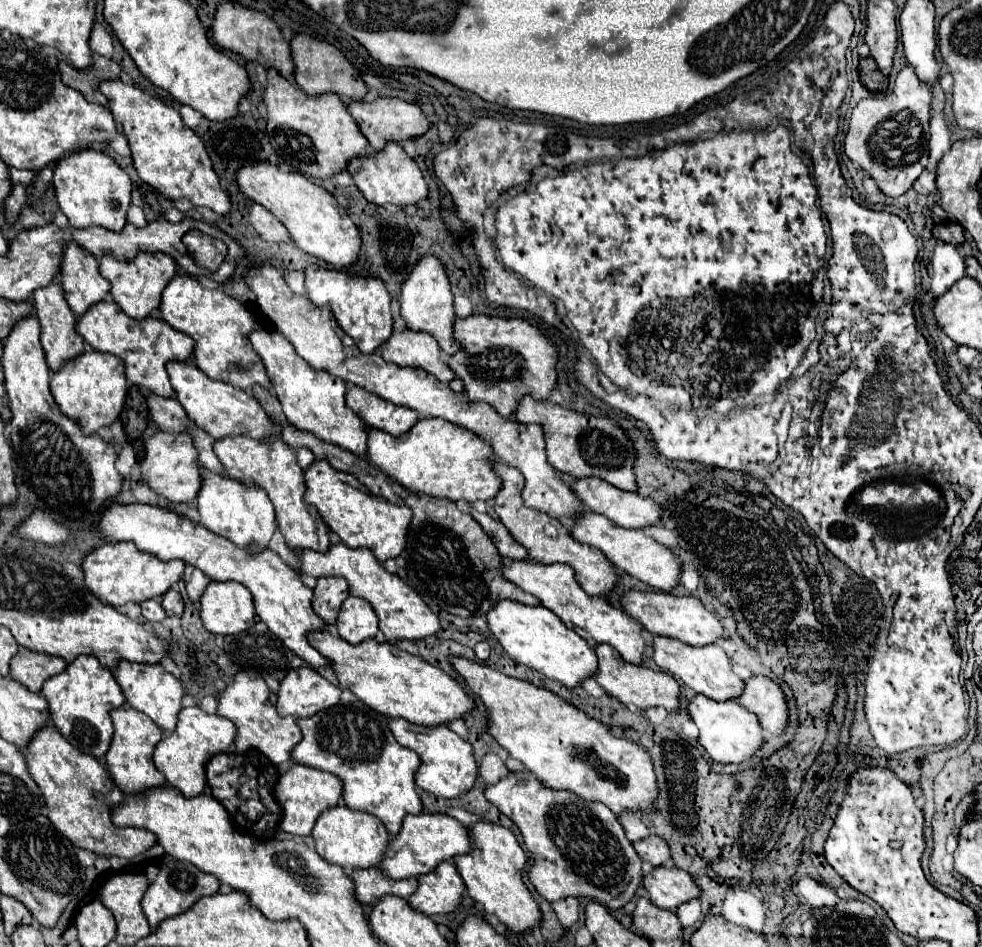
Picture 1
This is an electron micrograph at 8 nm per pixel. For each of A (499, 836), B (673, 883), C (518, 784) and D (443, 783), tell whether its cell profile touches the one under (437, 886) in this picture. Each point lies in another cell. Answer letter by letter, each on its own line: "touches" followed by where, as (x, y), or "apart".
A: touches (459, 874)
B: apart
C: apart
D: apart

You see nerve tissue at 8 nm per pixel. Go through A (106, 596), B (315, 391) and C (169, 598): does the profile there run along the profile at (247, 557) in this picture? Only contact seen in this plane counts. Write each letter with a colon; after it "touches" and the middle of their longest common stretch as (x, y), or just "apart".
A: touches (146, 551)
B: apart
C: apart

